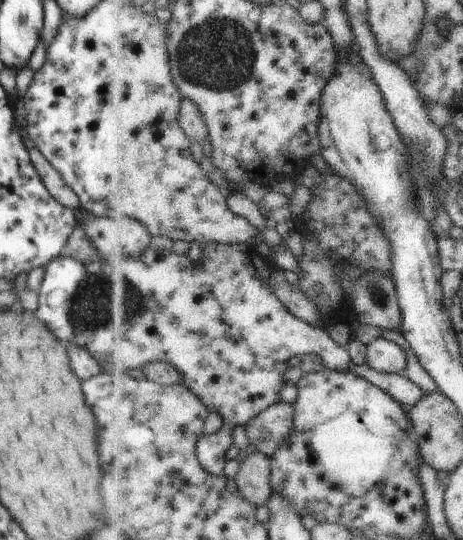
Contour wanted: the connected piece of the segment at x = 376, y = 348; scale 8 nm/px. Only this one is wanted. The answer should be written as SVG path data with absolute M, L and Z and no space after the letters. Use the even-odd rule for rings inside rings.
M380 337L369 345L368 364L381 372L404 374L409 366L409 351L396 341Z

